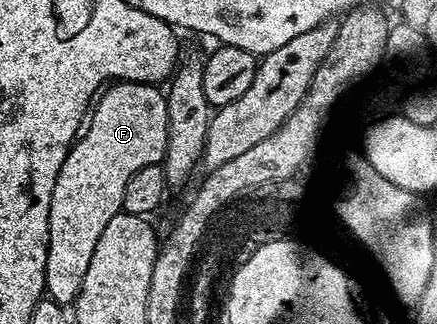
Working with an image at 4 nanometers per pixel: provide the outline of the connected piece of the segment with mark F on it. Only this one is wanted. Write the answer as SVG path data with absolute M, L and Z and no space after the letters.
M122 80L109 83L99 93L87 117L82 135L68 149L68 157L62 162L58 182L54 182L54 194L50 198L48 249L44 275L47 299L65 306L75 301L82 286L82 278L86 278L90 258L94 258L94 246L98 246L98 238L102 238L102 230L106 230L110 218L114 218L124 207L126 182L130 182L130 178L138 174L142 166L163 165L166 146L167 98L157 85L136 84L133 80Z

